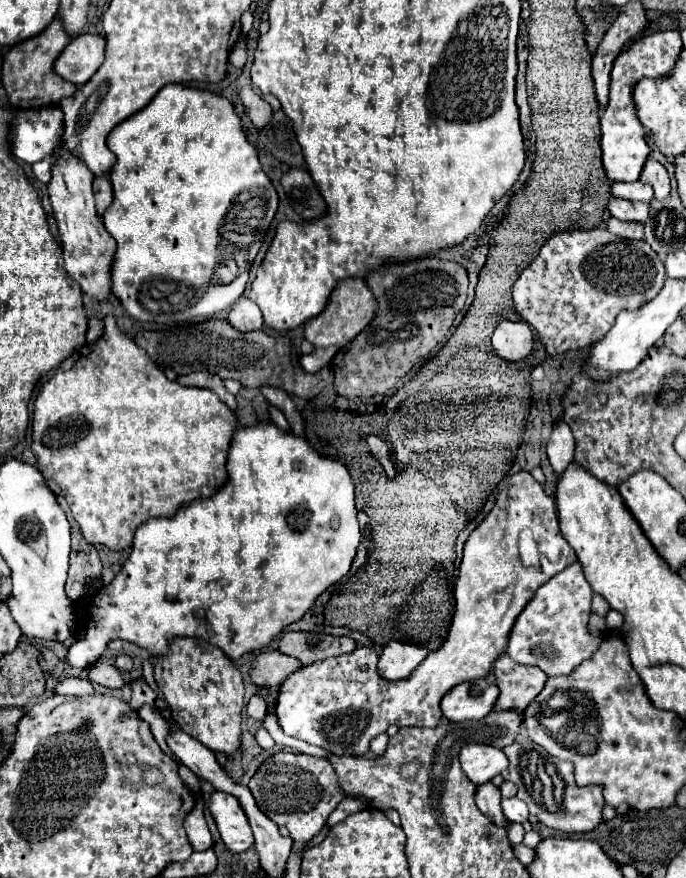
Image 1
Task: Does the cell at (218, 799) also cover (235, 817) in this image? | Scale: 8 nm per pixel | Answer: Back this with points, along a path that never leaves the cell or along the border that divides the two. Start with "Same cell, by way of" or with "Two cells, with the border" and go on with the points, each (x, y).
Same cell, by way of (234, 818)

